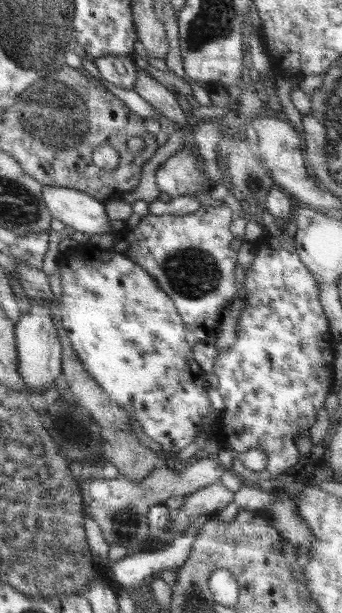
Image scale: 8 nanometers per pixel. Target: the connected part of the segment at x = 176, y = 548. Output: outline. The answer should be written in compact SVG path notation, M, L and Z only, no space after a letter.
M200 515L198 519L194 519L183 537L160 550L141 550L109 563L114 582L124 588L139 588L142 579L151 579L163 569L177 572L189 556L193 538L201 531L206 521L206 515Z

